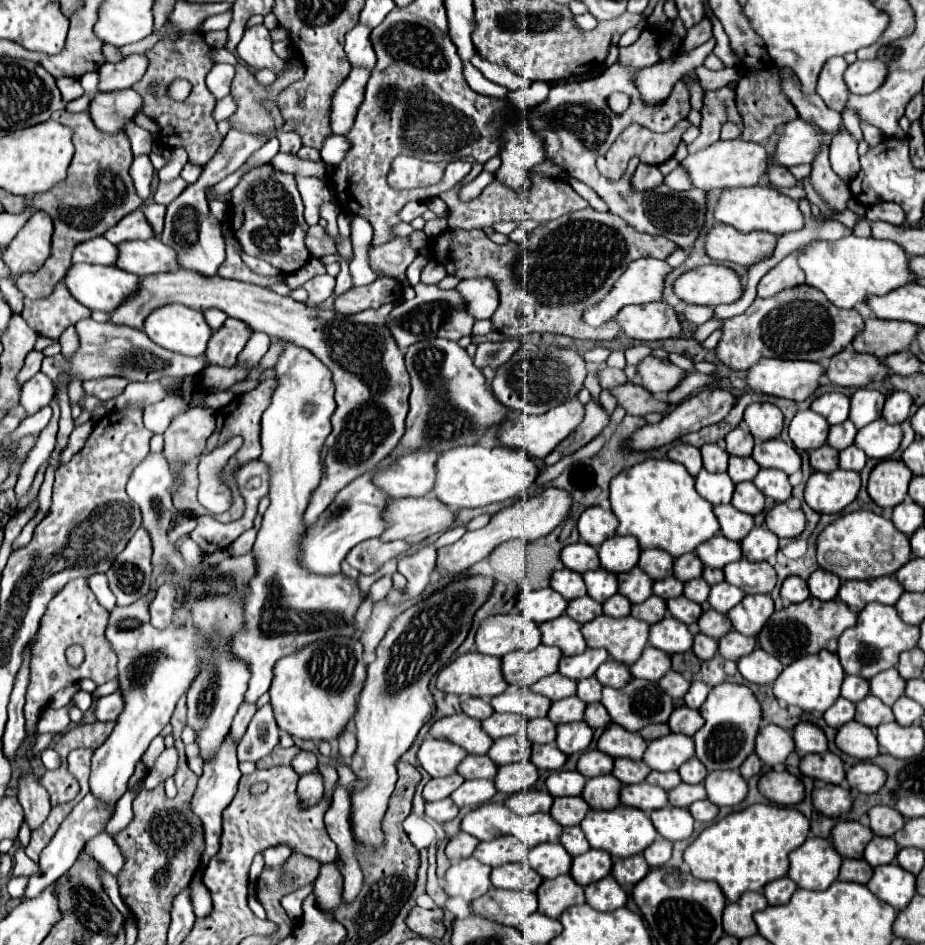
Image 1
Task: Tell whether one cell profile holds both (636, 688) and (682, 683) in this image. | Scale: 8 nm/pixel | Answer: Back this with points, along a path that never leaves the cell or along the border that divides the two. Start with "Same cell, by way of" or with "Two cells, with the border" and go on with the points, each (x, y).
Two cells, with the border (658, 682), (658, 684), (661, 686), (661, 689), (663, 689), (663, 691), (667, 693), (667, 695), (670, 695), (676, 702)

